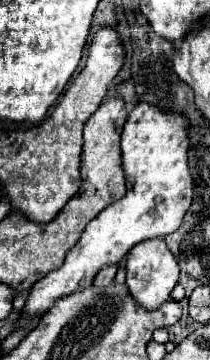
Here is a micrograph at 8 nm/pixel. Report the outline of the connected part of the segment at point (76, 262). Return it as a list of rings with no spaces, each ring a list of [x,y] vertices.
[[[136,104],[122,132],[122,164],[126,172],[126,196],[106,206],[82,232],[76,246],[66,254],[62,266],[40,278],[28,296],[18,326],[32,316],[42,316],[60,296],[88,288],[104,264],[120,264],[138,242],[172,234],[192,204],[192,172],[188,168],[190,122],[182,112],[162,110],[156,104]]]

